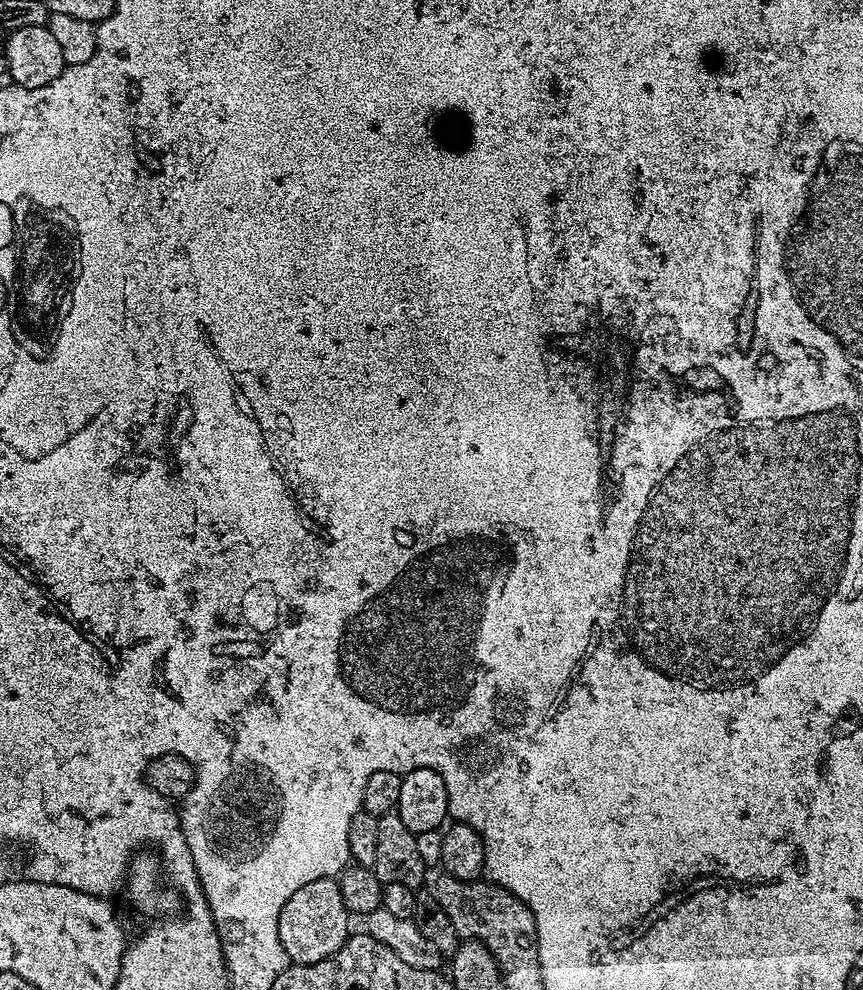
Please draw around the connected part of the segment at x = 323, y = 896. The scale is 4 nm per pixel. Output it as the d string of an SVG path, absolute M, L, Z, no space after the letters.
M335 879L306 882L302 890L294 890L294 894L286 898L286 906L282 906L278 914L278 942L282 942L282 950L286 950L293 964L322 962L348 941L348 920L350 914Z

